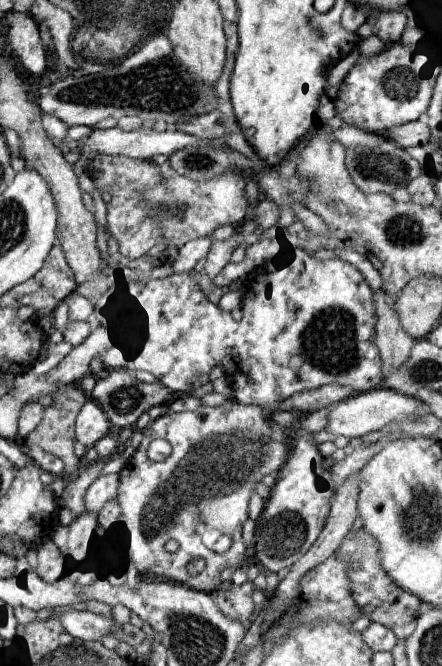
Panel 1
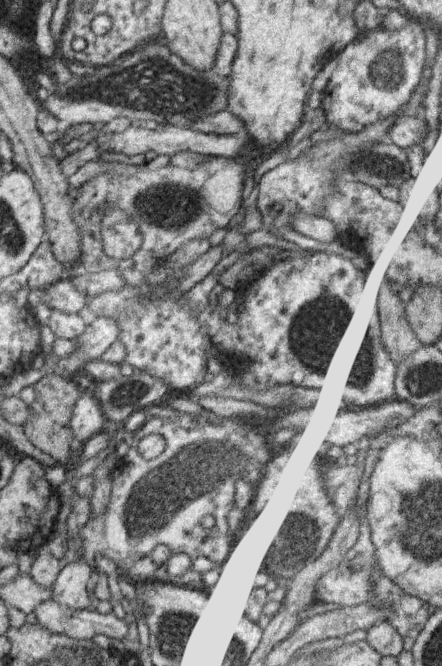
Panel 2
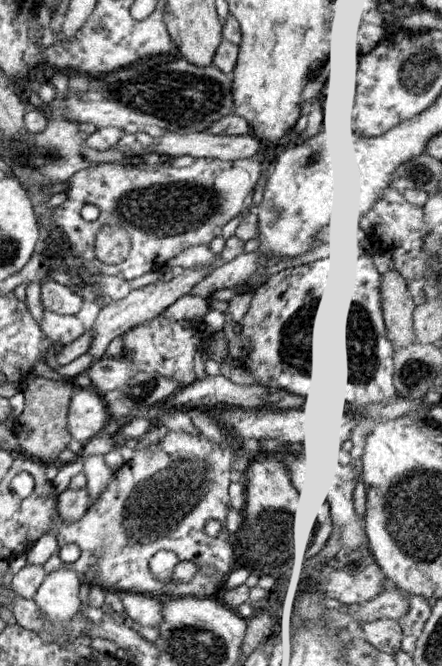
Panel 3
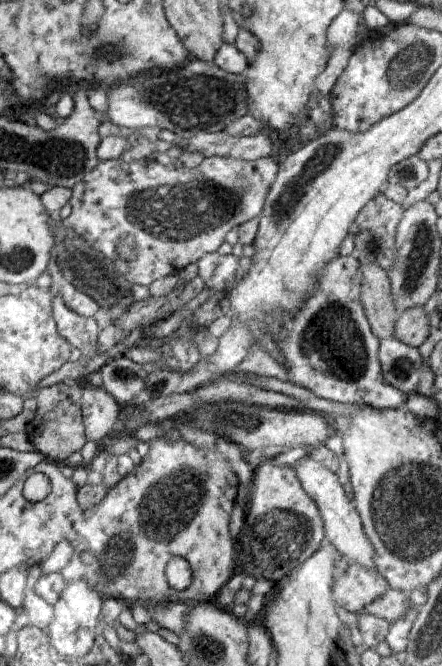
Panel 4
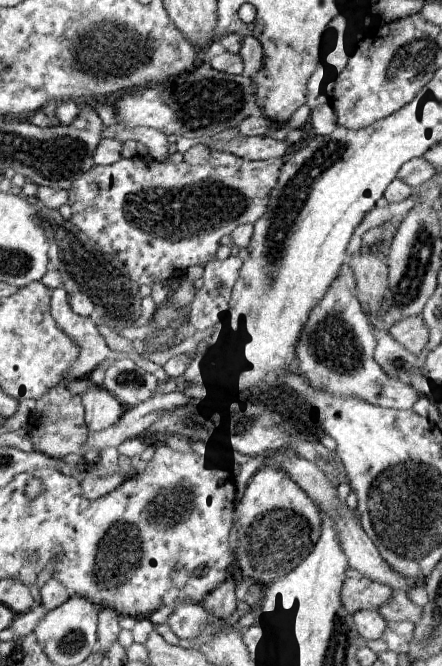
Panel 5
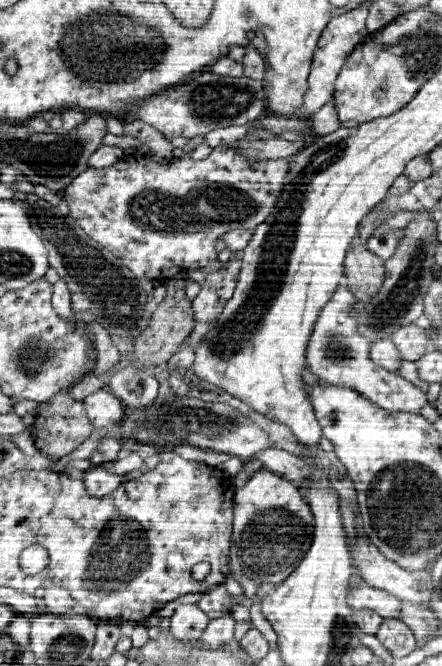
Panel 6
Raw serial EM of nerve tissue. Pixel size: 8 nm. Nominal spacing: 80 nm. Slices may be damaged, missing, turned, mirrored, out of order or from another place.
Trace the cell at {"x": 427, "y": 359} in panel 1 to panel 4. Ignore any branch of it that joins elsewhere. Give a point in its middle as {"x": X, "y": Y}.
{"x": 404, "y": 369}

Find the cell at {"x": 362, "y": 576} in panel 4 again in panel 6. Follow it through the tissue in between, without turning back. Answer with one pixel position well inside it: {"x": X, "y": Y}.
{"x": 381, "y": 603}

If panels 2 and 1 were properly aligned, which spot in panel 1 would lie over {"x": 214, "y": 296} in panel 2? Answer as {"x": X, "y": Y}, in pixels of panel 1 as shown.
{"x": 221, "y": 300}

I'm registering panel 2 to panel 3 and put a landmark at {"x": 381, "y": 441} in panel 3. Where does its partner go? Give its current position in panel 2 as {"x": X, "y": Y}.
{"x": 386, "y": 446}

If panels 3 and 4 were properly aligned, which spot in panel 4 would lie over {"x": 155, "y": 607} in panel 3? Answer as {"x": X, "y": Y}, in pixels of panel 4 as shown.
{"x": 170, "y": 609}

